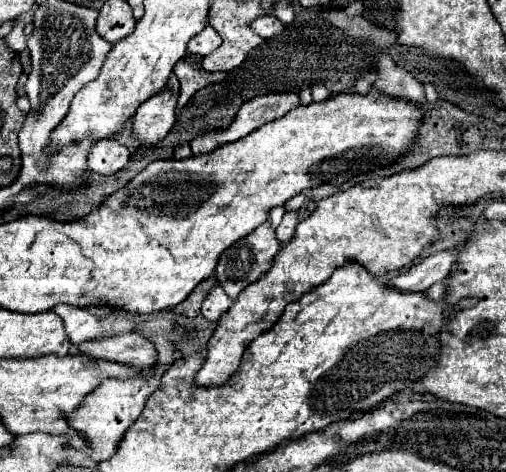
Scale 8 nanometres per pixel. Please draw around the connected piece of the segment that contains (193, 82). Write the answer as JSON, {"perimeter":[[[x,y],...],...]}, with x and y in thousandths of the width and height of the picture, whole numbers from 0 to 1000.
{"perimeter":[[[362,125],[354,129],[354,138],[346,138],[342,150],[346,150],[346,159],[354,163],[354,176],[358,176],[358,201],[354,201],[354,214],[350,214],[350,244],[370,222],[370,214],[377,210],[377,201],[385,193],[401,189],[413,176],[437,176],[449,161],[445,153],[393,150],[381,133],[370,133]]]}

